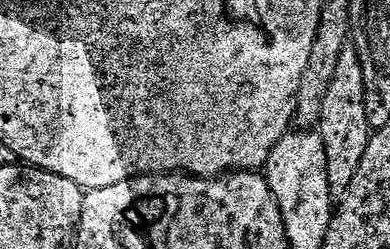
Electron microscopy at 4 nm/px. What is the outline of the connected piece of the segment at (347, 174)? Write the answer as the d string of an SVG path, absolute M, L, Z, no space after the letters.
M346 46L342 54L338 54L334 78L328 83L326 98L322 100L318 131L322 138L322 146L326 150L326 182L330 182L333 197L343 197L358 170L358 162L366 150L370 135L364 101L362 66L356 49L352 46Z

